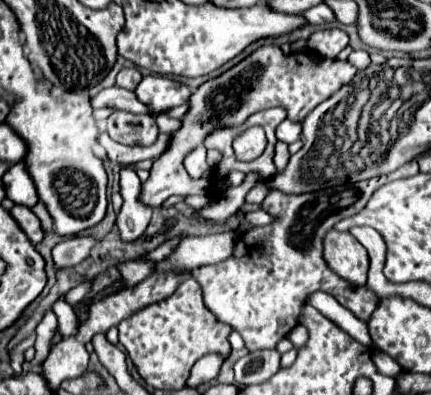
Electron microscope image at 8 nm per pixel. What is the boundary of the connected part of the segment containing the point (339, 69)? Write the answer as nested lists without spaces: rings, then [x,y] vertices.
[[[261,47],[251,53],[247,59],[237,63],[233,69],[225,71],[221,77],[203,83],[189,101],[189,113],[181,119],[183,127],[173,135],[169,149],[153,163],[149,179],[141,187],[139,201],[147,207],[161,207],[165,199],[172,195],[205,195],[210,183],[207,180],[195,180],[187,175],[183,167],[183,159],[189,151],[203,143],[203,139],[221,125],[239,125],[251,113],[269,107],[283,107],[289,113],[291,121],[303,121],[309,111],[313,111],[319,103],[331,97],[341,85],[349,83],[357,69],[347,61],[317,57],[315,53],[301,51],[283,55],[279,47]]]

